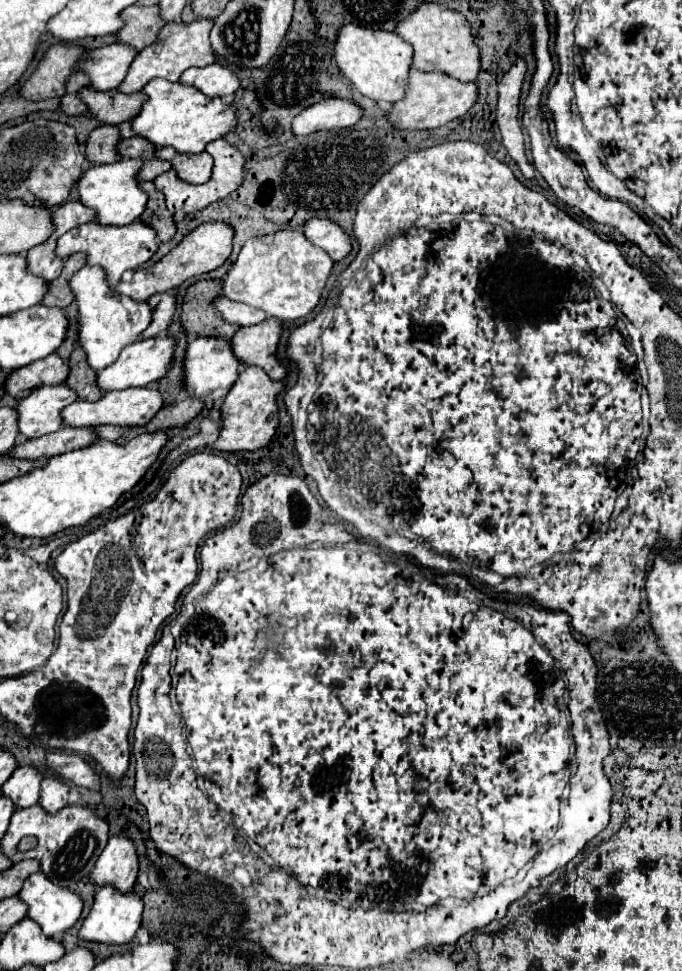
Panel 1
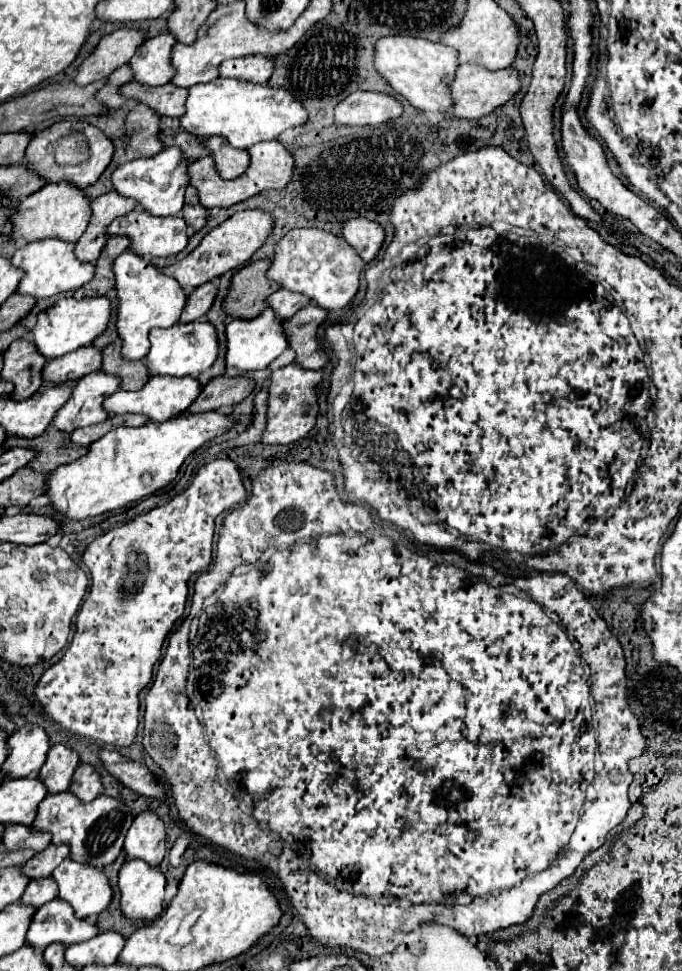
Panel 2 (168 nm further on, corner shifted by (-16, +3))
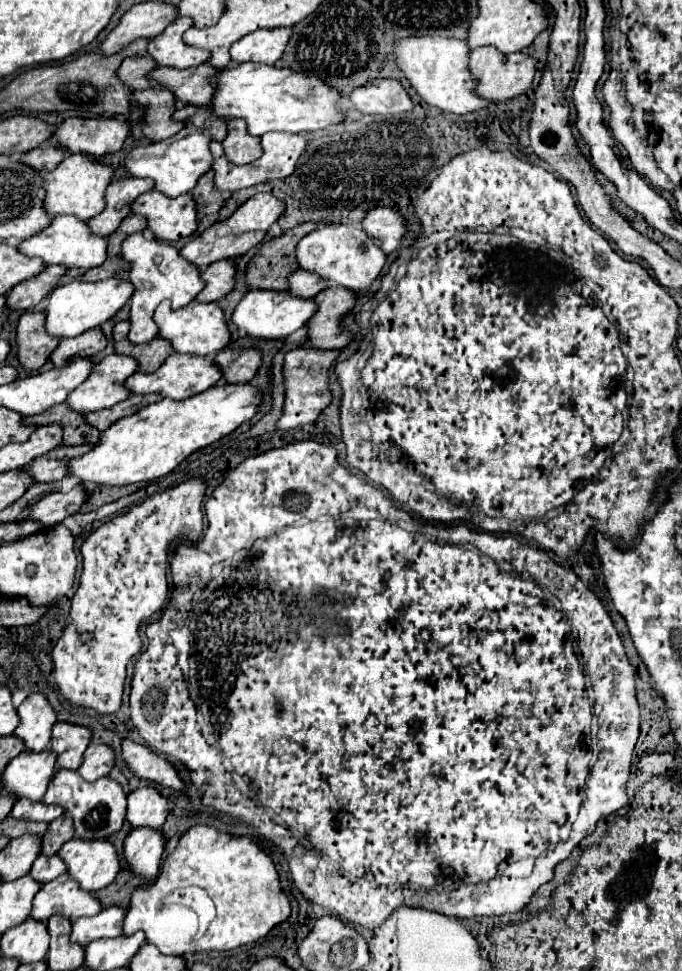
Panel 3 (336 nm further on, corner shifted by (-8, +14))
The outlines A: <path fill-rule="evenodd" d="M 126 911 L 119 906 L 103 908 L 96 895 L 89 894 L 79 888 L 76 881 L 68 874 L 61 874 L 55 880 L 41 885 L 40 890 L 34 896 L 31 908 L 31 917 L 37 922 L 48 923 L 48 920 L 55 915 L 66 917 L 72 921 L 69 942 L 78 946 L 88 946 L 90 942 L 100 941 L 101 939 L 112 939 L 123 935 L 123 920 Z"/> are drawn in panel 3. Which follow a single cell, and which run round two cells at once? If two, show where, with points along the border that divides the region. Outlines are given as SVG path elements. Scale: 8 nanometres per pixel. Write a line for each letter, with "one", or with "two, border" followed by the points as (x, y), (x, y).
A: two, border (103, 909), (94, 916), (81, 916), (72, 921)

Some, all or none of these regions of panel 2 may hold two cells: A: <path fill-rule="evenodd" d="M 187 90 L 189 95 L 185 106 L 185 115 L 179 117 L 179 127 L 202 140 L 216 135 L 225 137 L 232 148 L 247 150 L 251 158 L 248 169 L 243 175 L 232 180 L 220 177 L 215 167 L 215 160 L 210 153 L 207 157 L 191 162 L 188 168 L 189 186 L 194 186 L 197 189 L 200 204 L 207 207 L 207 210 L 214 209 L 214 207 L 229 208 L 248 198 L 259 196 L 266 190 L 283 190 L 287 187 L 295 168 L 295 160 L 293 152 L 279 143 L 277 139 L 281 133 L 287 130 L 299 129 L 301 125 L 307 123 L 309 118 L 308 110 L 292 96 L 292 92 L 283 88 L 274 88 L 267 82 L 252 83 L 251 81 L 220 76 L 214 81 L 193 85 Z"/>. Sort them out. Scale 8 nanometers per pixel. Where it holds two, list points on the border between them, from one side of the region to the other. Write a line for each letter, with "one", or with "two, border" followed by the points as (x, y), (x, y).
A: two, border (276, 140), (255, 142), (247, 150)

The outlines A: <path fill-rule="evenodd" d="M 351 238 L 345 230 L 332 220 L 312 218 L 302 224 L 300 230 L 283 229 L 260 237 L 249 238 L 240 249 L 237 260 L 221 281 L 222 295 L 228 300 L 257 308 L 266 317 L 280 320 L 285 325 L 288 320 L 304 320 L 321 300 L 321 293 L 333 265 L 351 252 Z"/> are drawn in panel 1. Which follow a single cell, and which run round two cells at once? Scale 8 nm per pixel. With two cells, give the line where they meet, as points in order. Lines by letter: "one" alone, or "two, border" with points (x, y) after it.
A: two, border (300, 229), (301, 233), (310, 242), (317, 245), (335, 262)

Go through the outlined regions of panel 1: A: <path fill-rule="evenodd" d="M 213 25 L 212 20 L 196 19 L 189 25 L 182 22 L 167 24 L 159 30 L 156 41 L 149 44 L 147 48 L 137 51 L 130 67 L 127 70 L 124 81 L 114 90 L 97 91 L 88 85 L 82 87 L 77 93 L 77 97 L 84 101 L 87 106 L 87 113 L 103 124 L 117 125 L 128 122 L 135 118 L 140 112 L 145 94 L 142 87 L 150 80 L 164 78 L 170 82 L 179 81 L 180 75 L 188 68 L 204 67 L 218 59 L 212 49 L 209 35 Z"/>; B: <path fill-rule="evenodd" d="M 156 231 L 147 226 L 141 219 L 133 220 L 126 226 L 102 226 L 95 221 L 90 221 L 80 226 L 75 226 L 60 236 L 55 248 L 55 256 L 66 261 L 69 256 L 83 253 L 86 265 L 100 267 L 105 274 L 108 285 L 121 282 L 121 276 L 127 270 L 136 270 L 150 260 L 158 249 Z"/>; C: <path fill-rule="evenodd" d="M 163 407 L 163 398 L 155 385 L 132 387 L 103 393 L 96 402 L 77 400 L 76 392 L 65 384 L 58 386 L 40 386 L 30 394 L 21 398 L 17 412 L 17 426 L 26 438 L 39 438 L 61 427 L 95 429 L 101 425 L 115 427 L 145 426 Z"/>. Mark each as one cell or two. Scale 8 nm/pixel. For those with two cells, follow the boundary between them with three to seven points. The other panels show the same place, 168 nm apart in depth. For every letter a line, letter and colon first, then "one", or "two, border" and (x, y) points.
A: two, border (115, 89), (125, 93), (141, 91)
B: one
C: two, border (76, 399), (60, 411), (59, 415), (63, 426)

